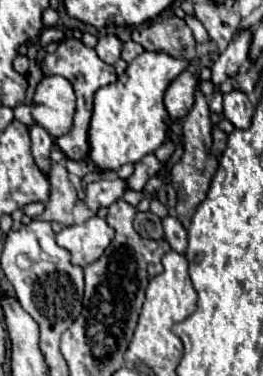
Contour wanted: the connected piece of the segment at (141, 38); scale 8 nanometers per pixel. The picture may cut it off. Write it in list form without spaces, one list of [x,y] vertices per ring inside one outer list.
[[[177,16],[137,26],[131,38],[149,52],[165,52],[173,58],[185,58],[189,64],[197,62],[197,42],[193,40],[193,32]]]

